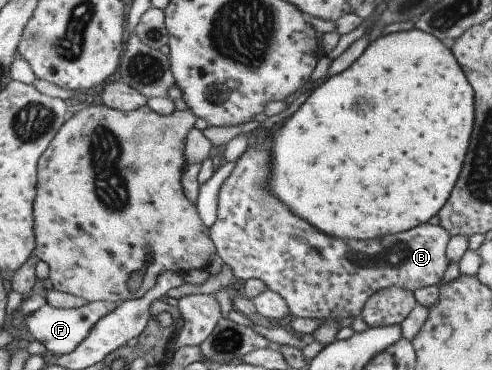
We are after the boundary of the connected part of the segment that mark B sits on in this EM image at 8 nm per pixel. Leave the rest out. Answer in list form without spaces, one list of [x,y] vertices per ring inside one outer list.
[[[261,136],[259,138],[259,141],[256,142],[255,145],[252,145],[251,147],[247,147],[247,151],[243,153],[241,159],[239,159],[239,164],[236,166],[236,169],[233,171],[233,174],[225,181],[225,184],[223,185],[223,188],[220,190],[220,197],[219,197],[219,206],[218,206],[218,219],[217,222],[213,225],[213,227],[210,228],[210,237],[212,238],[212,241],[214,242],[216,251],[218,255],[224,260],[224,263],[233,271],[233,274],[236,276],[237,280],[244,280],[247,282],[249,279],[261,279],[267,285],[268,290],[272,290],[273,292],[276,292],[278,295],[281,295],[287,303],[287,306],[290,308],[290,313],[295,318],[310,318],[310,319],[317,319],[323,320],[327,318],[337,318],[337,319],[347,319],[347,317],[353,317],[355,319],[362,316],[364,308],[366,307],[367,301],[380,290],[391,288],[392,286],[398,286],[401,288],[409,288],[410,291],[415,291],[416,289],[430,286],[430,285],[438,285],[443,278],[443,275],[445,274],[446,268],[448,267],[447,259],[445,259],[445,249],[447,247],[447,243],[451,237],[450,233],[446,231],[445,228],[439,225],[433,225],[433,223],[423,223],[422,225],[416,226],[413,230],[407,231],[403,234],[394,234],[386,236],[383,239],[371,239],[371,240],[347,240],[347,239],[340,239],[335,238],[329,235],[326,235],[325,233],[322,233],[320,230],[317,230],[315,227],[312,227],[310,224],[305,223],[305,221],[302,218],[299,218],[297,215],[294,215],[289,208],[287,208],[283,203],[280,203],[269,191],[268,191],[268,177],[270,176],[270,149],[272,148],[272,145],[269,149],[265,149],[265,143],[263,143],[263,137]]]

